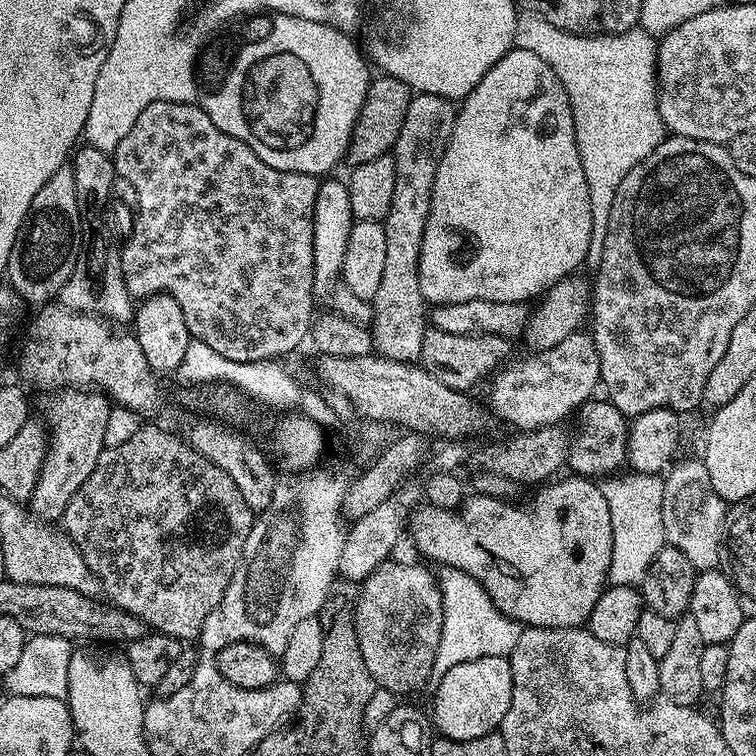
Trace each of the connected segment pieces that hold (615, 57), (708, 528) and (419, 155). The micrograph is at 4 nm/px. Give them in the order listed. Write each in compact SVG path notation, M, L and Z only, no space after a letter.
M521 11L516 18L515 47L538 54L554 70L572 103L576 145L590 190L590 249L598 254L604 249L614 194L618 194L622 178L666 136L656 97L657 37L639 26L616 36L582 36L562 30L538 14Z
M703 459L673 463L663 482L662 522L665 541L671 547L682 550L682 554L690 558L693 568L715 569L720 558L720 527L724 521L726 502L711 485Z
M421 92L413 95L406 110L406 122L402 122L402 134L394 149L396 177L394 178L394 202L390 202L390 214L382 221L386 234L386 267L378 294L370 302L370 331L372 346L377 356L388 360L412 364L422 354L422 338L426 331L426 301L422 286L418 286L418 258L422 254L422 234L426 234L426 218L430 218L430 198L434 194L434 178L438 174L438 162L448 145L454 130L457 105L453 101Z

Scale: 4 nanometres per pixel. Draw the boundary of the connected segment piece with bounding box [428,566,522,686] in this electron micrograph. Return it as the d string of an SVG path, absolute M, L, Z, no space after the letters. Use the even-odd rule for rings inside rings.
M458 566L441 571L438 579L442 594L442 638L438 642L438 654L430 670L428 684L435 686L442 682L446 670L458 666L458 662L474 662L474 658L487 656L508 656L514 650L522 631L521 625L500 612L494 606L490 594L483 584L476 581L471 572L464 572Z

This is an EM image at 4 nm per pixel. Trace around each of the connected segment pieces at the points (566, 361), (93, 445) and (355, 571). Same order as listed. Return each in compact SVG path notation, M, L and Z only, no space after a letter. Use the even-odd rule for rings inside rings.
M587 331L570 334L558 346L525 357L510 368L505 367L492 386L492 408L506 423L513 424L513 429L529 432L560 424L572 411L575 413L593 399L592 391L601 387L598 350Z
M56 394L48 404L46 424L50 429L48 453L40 472L38 486L30 501L30 511L37 520L56 522L61 519L78 486L90 478L90 470L98 466L104 439L110 435L110 404L100 394Z
M405 482L401 484L400 491L390 498L386 498L386 502L382 502L382 506L377 506L375 510L370 510L370 514L362 514L362 518L355 520L351 527L347 529L339 570L339 575L343 579L362 582L374 569L380 567L391 557L388 555L395 550L396 543L400 540L400 535L403 532L405 535L410 513L422 500L421 485L419 488L418 485L412 483Z

